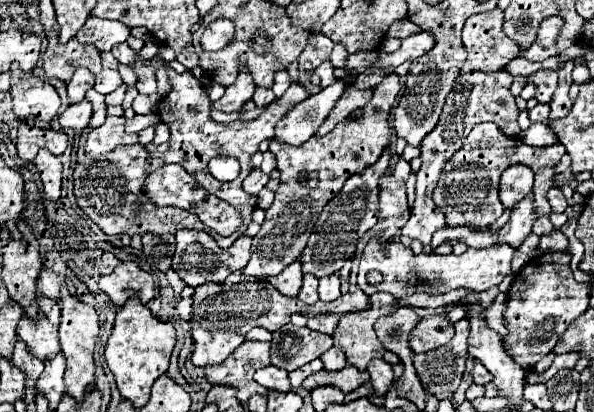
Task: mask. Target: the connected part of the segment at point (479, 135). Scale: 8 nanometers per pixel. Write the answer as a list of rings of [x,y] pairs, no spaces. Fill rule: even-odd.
[[[495,123],[475,125],[473,131],[467,135],[459,153],[455,153],[447,161],[435,189],[435,203],[439,203],[439,209],[443,209],[449,227],[471,223],[473,227],[487,229],[503,213],[503,205],[499,203],[497,197],[501,173],[515,161],[527,163],[527,167],[531,167],[537,173],[543,167],[555,167],[561,161],[563,153],[565,147],[561,143],[555,143],[551,147],[529,147],[519,137],[511,139],[503,135]]]

